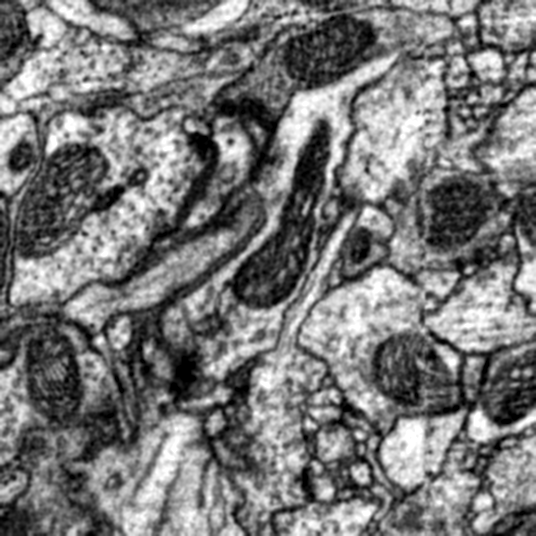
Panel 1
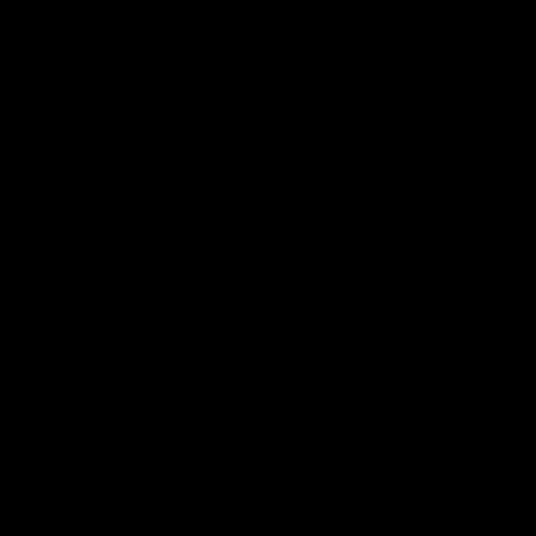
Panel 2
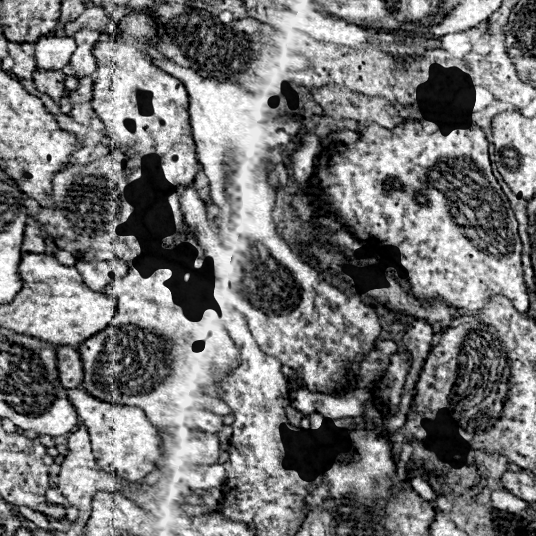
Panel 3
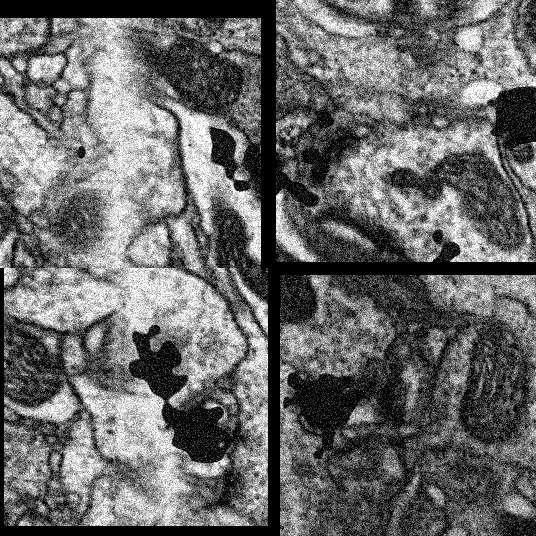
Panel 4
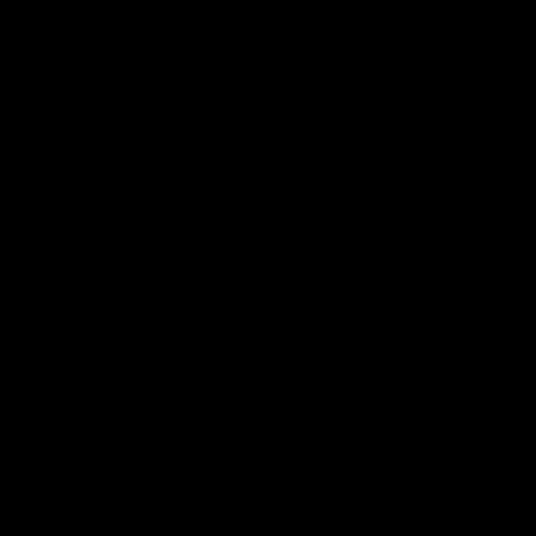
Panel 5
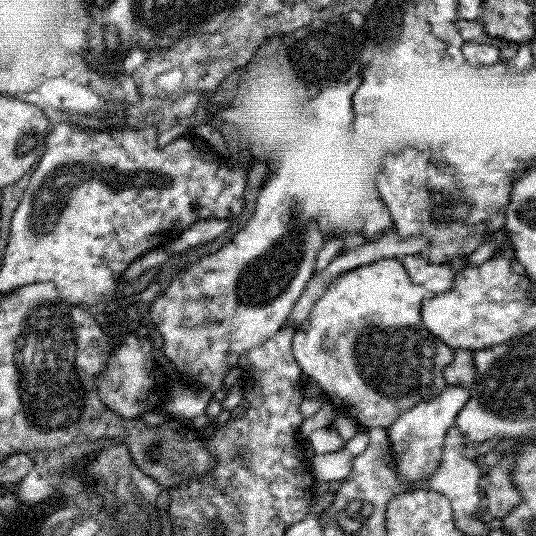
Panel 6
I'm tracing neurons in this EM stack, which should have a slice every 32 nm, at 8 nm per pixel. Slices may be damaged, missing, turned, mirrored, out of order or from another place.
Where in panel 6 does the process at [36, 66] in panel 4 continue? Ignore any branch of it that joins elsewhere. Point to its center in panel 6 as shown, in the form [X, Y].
[477, 55]

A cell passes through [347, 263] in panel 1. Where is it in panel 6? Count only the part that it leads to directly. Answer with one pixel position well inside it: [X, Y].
[377, 218]

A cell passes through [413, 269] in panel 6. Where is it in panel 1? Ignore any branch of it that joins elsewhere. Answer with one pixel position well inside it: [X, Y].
[441, 284]

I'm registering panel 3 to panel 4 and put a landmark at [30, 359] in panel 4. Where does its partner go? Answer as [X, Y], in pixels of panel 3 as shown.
[29, 370]

